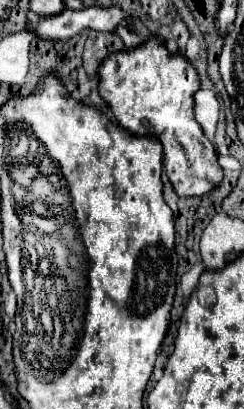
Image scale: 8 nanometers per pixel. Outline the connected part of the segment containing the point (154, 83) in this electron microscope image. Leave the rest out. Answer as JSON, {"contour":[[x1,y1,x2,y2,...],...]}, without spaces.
{"contour":[[149,38,137,48,123,48,101,62,97,90,125,130,139,136,151,132,159,138,169,182,179,196,203,196,223,180,223,168,217,162,215,146,205,138,199,122,193,116,193,94,199,90,199,76,181,54,169,54,163,42,157,38]]}

